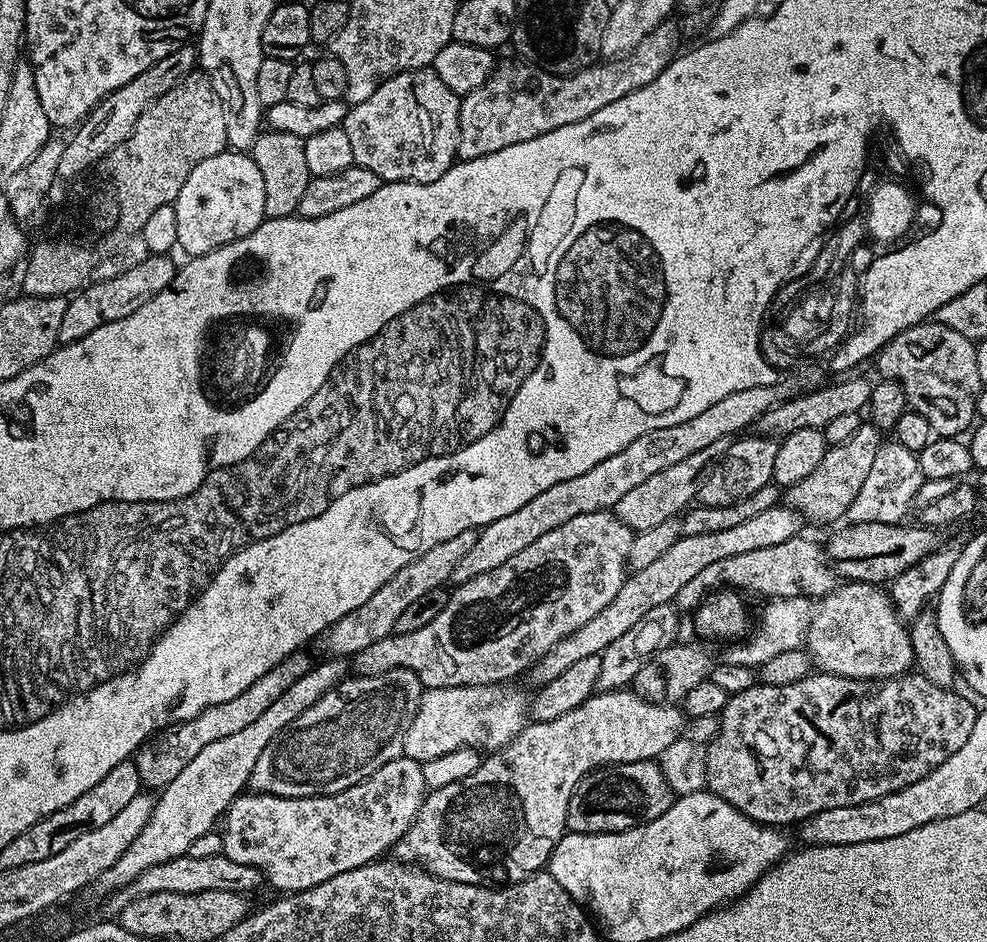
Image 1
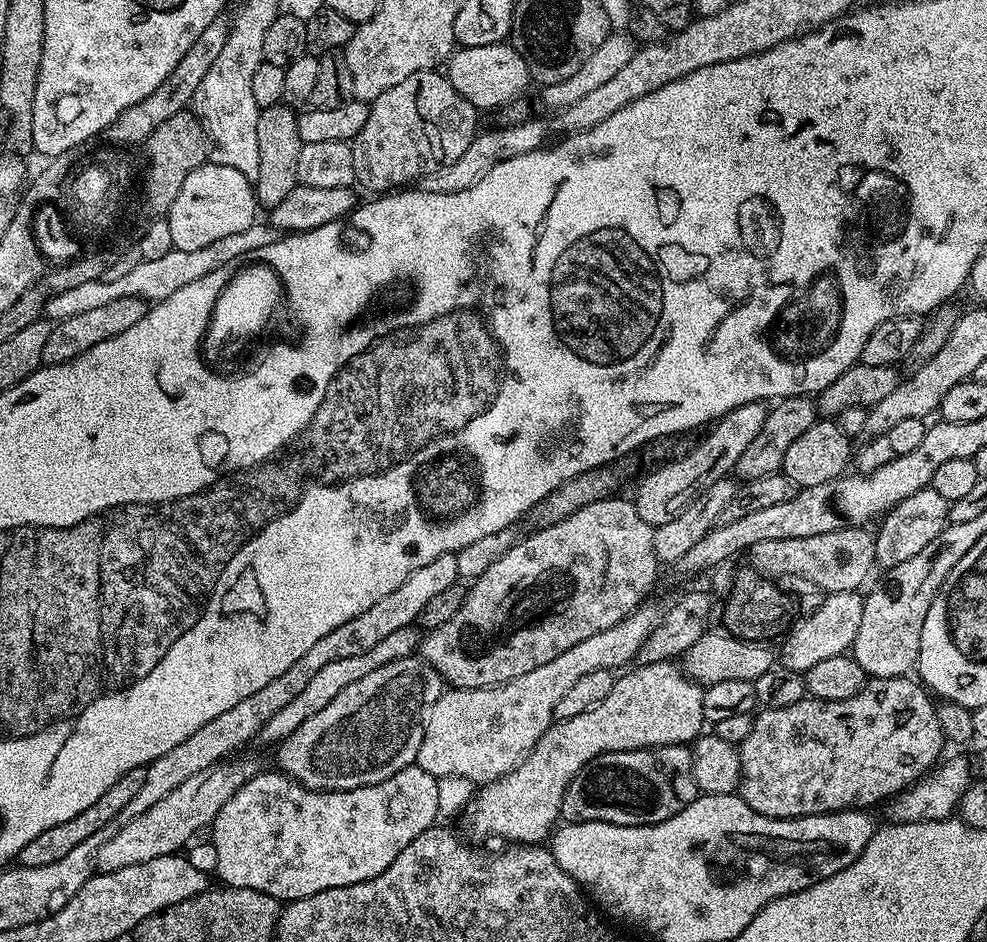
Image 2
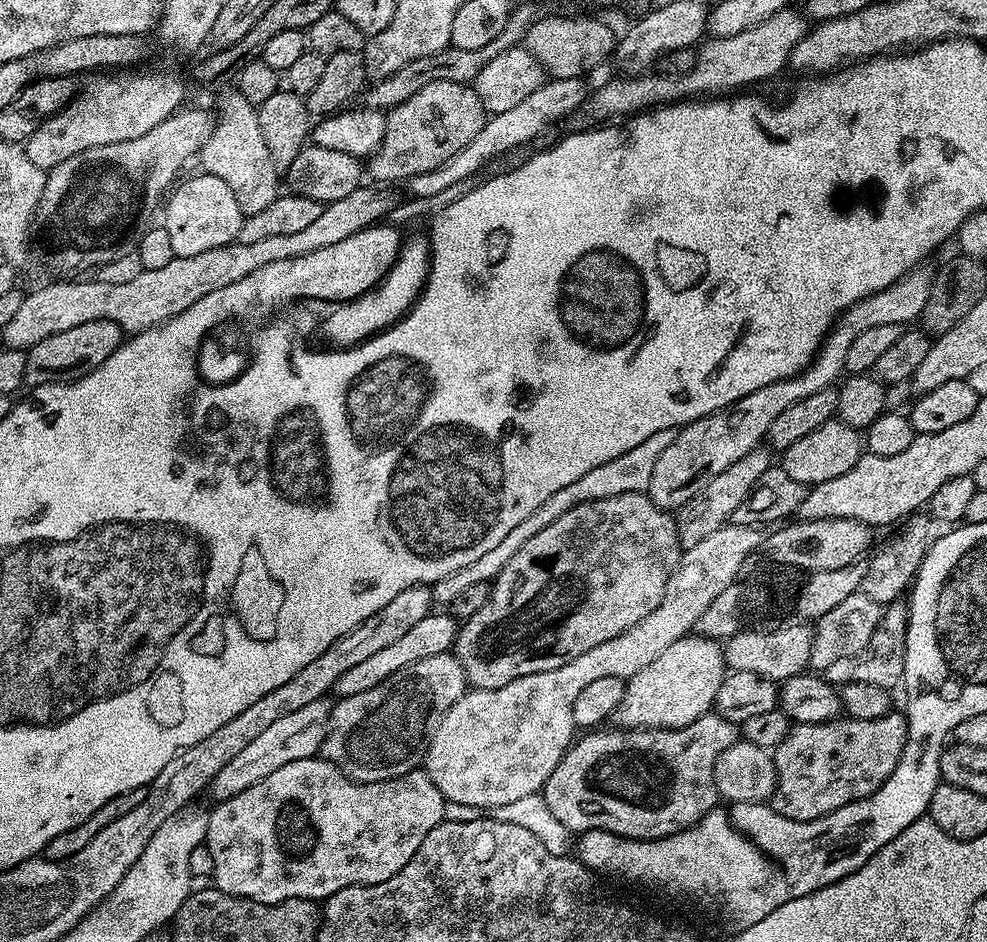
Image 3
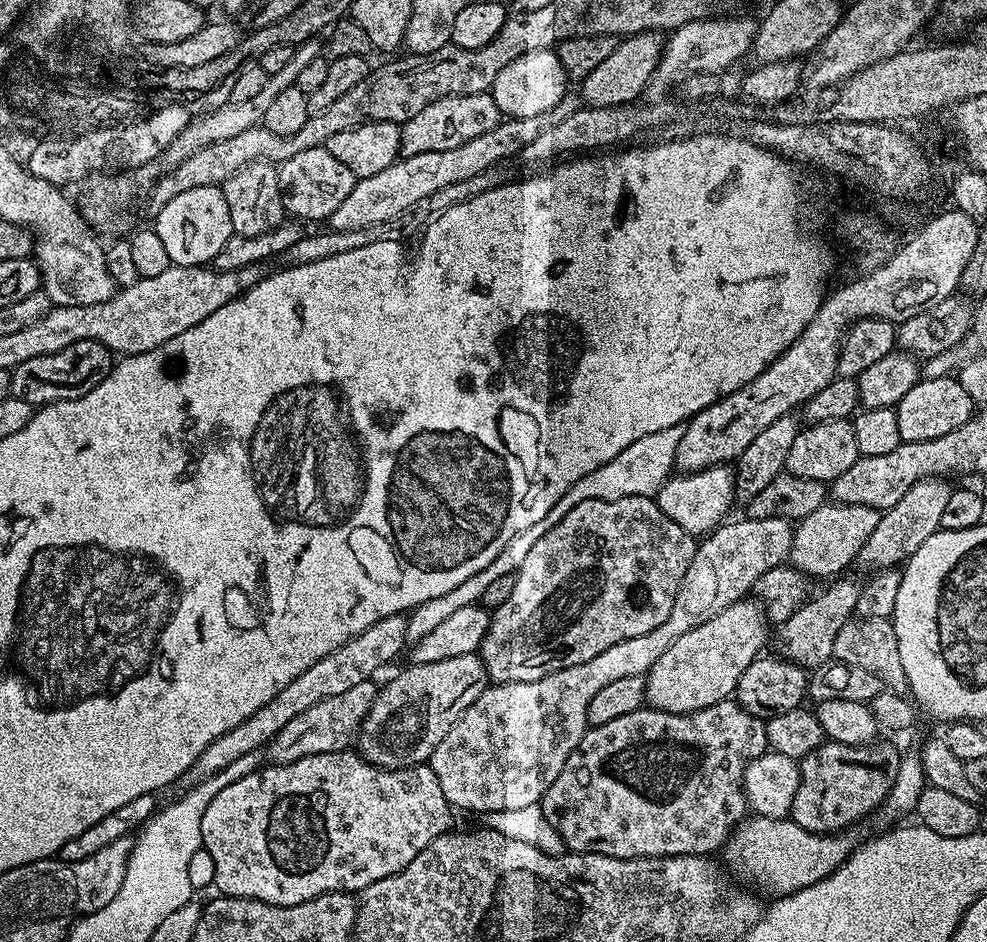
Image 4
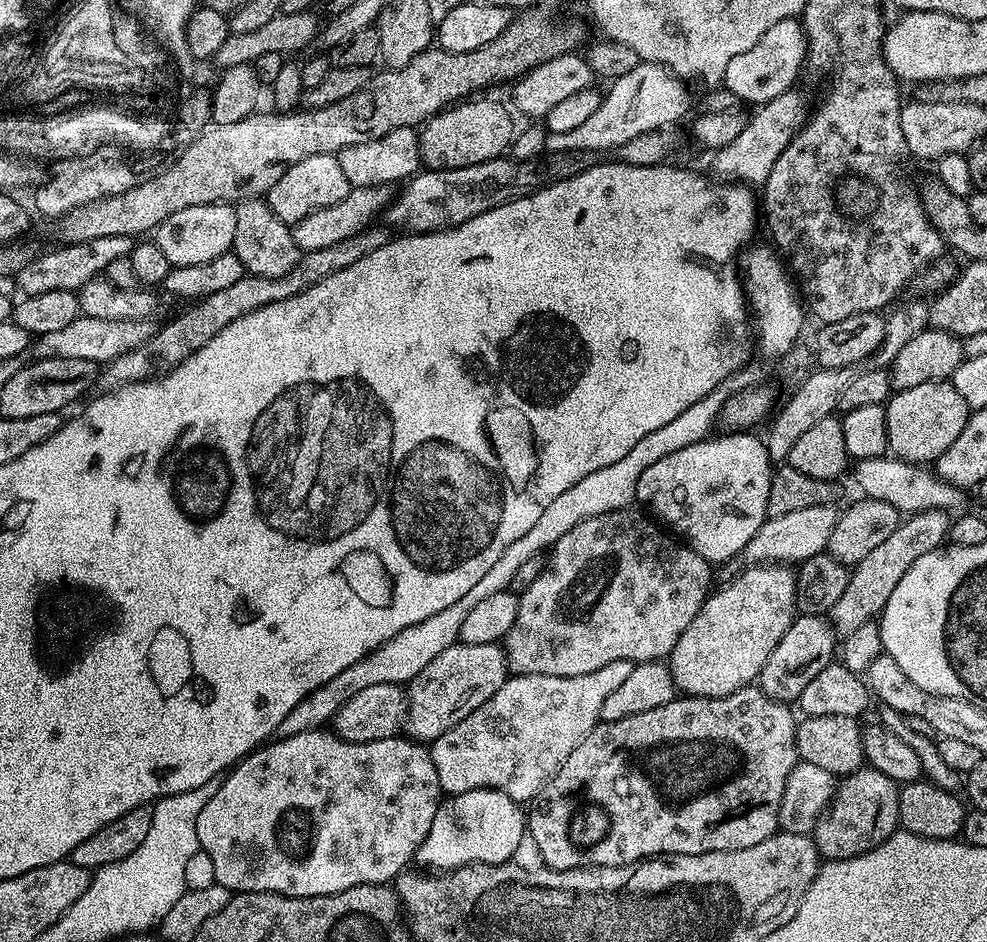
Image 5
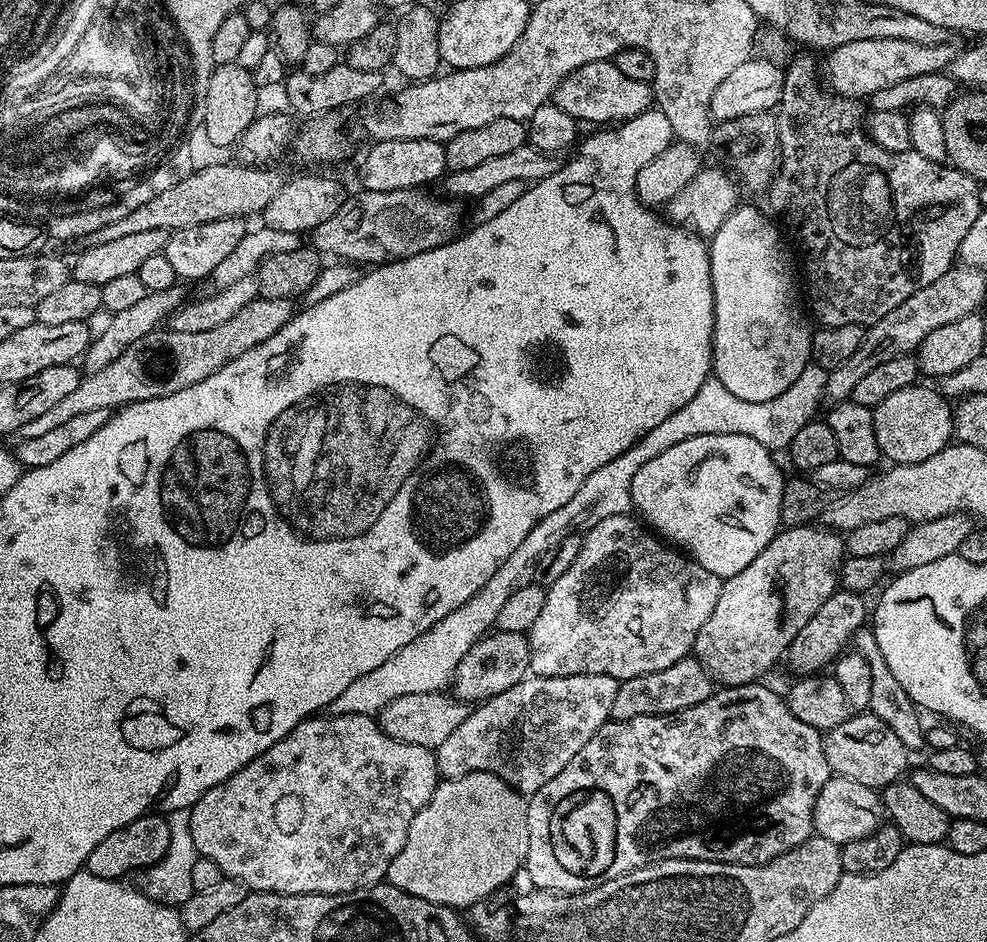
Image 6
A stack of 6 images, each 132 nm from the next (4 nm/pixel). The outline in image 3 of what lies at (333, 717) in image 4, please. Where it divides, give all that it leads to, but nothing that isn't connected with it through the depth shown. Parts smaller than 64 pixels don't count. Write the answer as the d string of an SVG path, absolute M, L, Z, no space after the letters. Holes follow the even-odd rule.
M322 699L301 706L283 718L277 718L268 729L258 734L258 738L250 741L250 746L244 747L239 754L234 754L234 758L230 758L230 762L218 770L210 785L213 801L229 800L234 798L234 794L242 794L242 790L250 790L254 782L262 782L262 778L267 778L274 774L274 770L286 766L286 762L298 762L302 758L316 756L328 733L331 713L332 704L327 699Z

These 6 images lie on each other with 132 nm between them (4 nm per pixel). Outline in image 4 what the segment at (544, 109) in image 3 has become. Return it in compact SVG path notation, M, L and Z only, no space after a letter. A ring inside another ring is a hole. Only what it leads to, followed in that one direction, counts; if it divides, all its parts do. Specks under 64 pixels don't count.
M538 116L525 120L508 118L494 126L494 130L478 134L478 138L472 138L462 146L454 146L454 150L434 150L430 154L398 158L379 174L370 174L370 178L356 181L354 190L350 190L347 198L338 205L338 210L334 210L330 218L331 231L359 230L396 218L408 206L430 198L430 194L437 193L444 186L471 178L474 174L481 174L488 167L503 165L504 160L515 157L523 148L530 146L530 142L534 142L534 138L538 138L538 134L543 132L545 127L545 121Z

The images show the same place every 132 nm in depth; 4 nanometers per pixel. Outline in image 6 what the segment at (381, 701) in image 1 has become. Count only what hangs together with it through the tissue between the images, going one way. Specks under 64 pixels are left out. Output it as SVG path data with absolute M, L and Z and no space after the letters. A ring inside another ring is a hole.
M493 630L483 636L477 644L470 646L470 650L466 650L466 658L458 662L458 670L451 687L458 700L483 702L492 696L502 694L502 690L510 690L510 686L522 682L529 672L530 646L527 635L522 632Z

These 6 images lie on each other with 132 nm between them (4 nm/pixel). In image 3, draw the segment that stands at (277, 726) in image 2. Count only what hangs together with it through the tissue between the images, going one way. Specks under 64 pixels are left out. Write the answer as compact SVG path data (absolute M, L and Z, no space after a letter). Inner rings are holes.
M433 610L429 612L428 616L422 618L422 622L417 622L403 638L398 638L398 642L393 642L383 650L377 650L371 658L364 659L359 666L346 670L346 674L342 674L338 678L334 689L335 695L341 697L363 694L373 686L378 686L378 682L386 682L386 678L390 678L390 674L398 674L398 670L402 670L406 666L414 666L414 662L422 662L422 658L434 658L434 654L452 652L457 631L458 621L447 611Z

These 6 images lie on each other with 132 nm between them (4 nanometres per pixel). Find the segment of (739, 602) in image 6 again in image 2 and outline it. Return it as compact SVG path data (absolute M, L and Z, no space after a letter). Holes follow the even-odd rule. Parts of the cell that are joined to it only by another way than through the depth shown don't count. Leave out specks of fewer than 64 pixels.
M663 660L657 664L629 667L623 674L617 675L614 690L610 690L610 694L606 694L606 698L602 698L598 706L586 710L586 714L577 714L575 718L553 722L517 768L510 770L502 778L491 780L475 793L466 808L473 830L480 836L501 836L508 840L504 842L516 844L539 845L547 841L561 819L562 798L578 770L586 767L596 756L607 752L657 748L667 744L691 745L701 735L703 728L700 727L705 727L706 724L702 714L703 697L704 688L687 679L675 663Z

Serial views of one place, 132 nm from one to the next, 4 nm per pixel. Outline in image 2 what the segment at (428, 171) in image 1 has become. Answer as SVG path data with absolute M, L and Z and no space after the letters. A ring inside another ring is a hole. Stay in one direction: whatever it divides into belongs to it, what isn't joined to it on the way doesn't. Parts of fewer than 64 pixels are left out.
M443 71L419 72L410 74L398 86L390 86L386 94L378 94L376 100L371 101L366 126L358 130L356 137L350 141L354 154L354 174L359 187L369 188L372 194L386 194L391 190L408 186L411 182L419 181L428 172L448 166L462 157L466 148L478 135L476 128L478 110L454 86L450 86L447 75Z

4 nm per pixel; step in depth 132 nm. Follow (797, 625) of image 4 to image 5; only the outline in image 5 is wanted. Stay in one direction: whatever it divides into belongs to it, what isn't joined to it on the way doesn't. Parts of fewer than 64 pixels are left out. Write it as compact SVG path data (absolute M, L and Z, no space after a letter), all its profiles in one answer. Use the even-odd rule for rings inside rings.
M926 509L916 515L901 519L900 525L881 544L870 550L862 562L851 569L846 592L838 602L834 602L830 613L830 627L837 637L843 638L854 634L858 626L875 621L884 611L886 602L890 602L890 594L894 594L894 586L902 582L902 574L922 558L922 554L930 554L948 540L950 516L945 509Z

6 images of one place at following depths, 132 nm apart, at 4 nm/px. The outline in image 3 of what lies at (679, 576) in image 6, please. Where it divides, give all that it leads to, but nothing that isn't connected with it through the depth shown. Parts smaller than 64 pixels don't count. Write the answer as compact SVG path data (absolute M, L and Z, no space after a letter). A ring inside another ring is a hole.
M627 492L614 498L598 498L566 510L562 518L554 518L554 522L550 522L546 530L538 530L538 534L534 534L534 538L530 538L530 542L525 542L522 550L518 550L518 554L514 554L514 558L510 558L510 562L502 566L495 580L491 581L491 592L486 604L459 625L454 654L466 674L469 685L472 688L497 688L506 686L506 682L514 682L514 678L526 678L526 674L558 670L558 666L574 662L578 654L586 654L586 650L594 650L594 646L602 646L602 642L618 638L618 634L640 624L642 618L646 618L646 614L650 614L650 610L654 610L658 602L662 602L662 594L666 594L666 582L670 582L670 574L676 569L676 563L680 561L681 555L682 549L673 513L654 506L654 502L645 493Z

